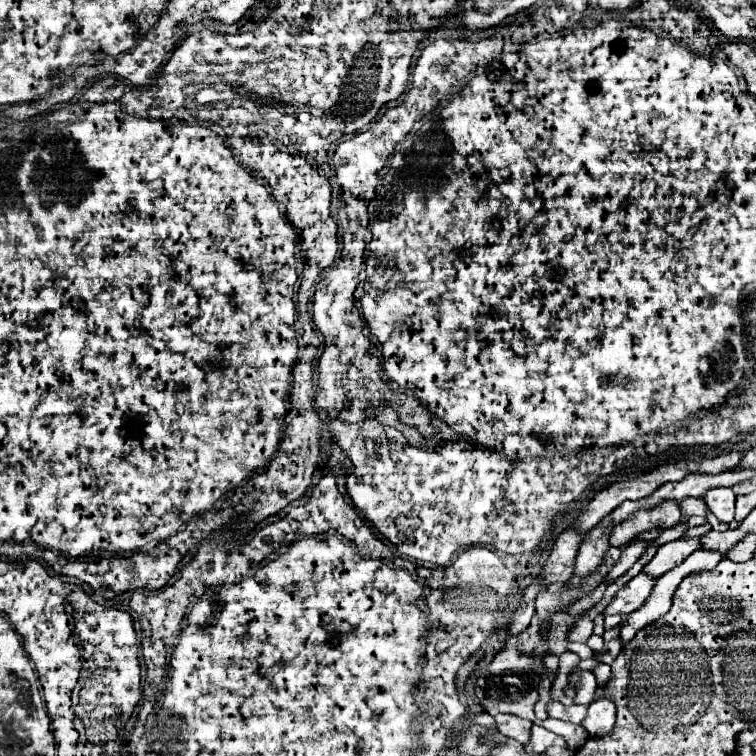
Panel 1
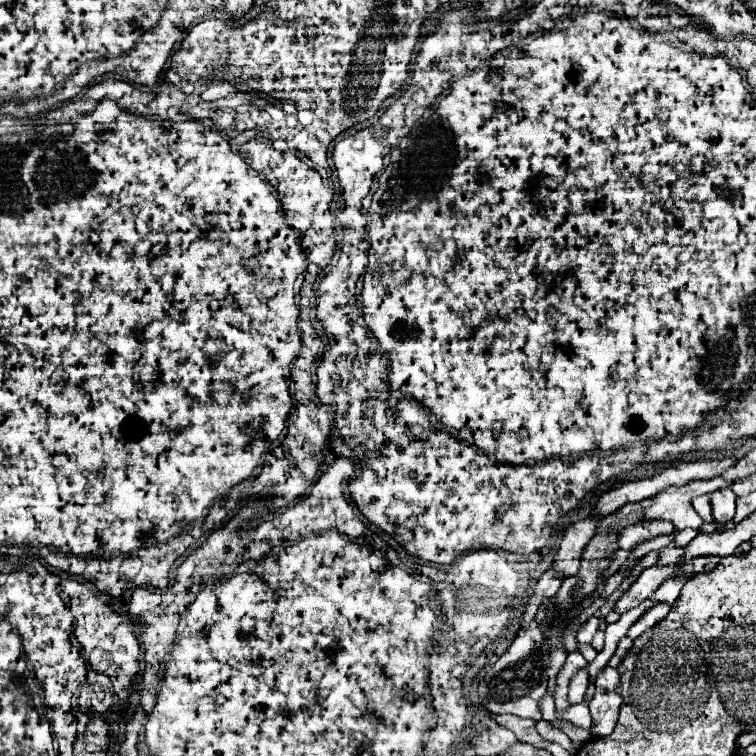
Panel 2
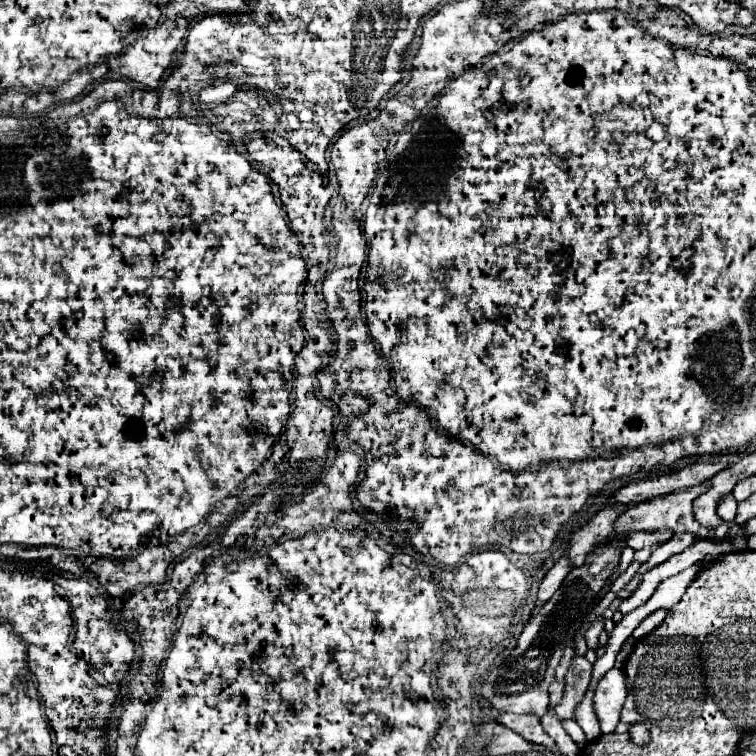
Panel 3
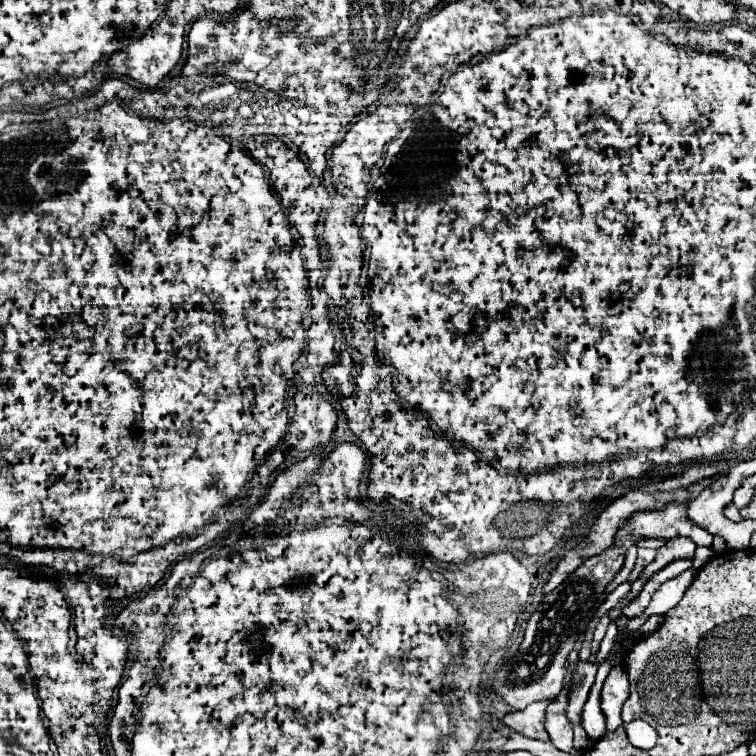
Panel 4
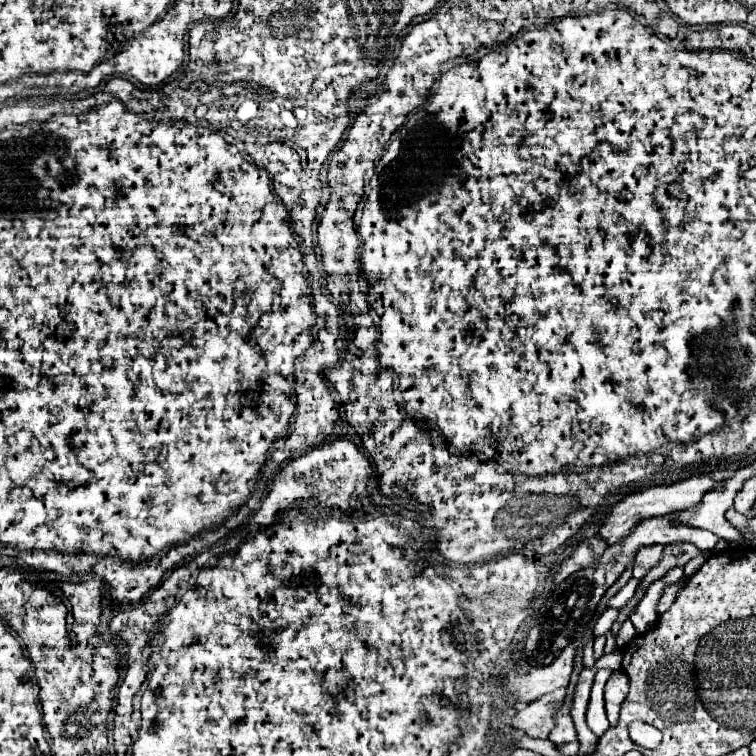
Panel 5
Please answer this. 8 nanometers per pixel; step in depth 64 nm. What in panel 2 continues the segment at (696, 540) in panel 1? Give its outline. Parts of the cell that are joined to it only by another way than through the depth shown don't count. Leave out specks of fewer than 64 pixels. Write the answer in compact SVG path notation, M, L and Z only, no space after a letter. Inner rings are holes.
M669 544L666 548L662 548L662 550L658 552L658 562L656 562L656 566L666 566L679 563L681 558L685 555L685 550L686 547L678 548Z

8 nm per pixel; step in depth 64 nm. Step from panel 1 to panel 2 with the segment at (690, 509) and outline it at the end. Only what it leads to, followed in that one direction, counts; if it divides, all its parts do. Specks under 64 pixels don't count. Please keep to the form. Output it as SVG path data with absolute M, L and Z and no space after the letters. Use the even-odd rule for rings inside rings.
M698 496L698 498L694 498L694 500L692 500L692 508L696 510L698 516L702 516L704 522L712 522L712 520L714 520L714 518L712 518L712 506L710 506L708 496Z

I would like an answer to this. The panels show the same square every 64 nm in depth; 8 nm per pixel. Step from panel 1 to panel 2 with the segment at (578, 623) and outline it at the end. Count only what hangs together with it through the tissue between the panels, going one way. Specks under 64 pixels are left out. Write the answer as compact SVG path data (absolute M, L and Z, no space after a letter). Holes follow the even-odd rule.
M588 618L588 622L578 630L576 634L576 640L578 642L584 642L584 644L590 644L592 642L592 636L598 632L598 618Z

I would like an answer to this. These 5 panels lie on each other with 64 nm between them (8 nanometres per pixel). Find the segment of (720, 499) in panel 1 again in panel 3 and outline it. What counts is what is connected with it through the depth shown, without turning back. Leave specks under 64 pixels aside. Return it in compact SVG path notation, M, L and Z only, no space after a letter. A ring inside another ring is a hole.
M726 494L726 496L720 500L720 504L718 504L718 514L720 514L720 518L726 520L726 522L732 522L732 520L734 520L734 516L736 516L736 500L734 500L732 494Z

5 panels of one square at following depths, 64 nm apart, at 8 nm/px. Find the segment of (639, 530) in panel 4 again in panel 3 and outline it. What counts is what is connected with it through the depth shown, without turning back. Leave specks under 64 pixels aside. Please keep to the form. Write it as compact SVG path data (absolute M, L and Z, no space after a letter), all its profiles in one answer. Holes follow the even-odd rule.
M708 482L700 484L700 486L692 486L688 490L678 490L678 492L670 492L666 496L656 496L654 500L646 500L646 502L640 502L636 506L630 506L626 508L624 512L620 512L620 516L616 518L616 524L614 524L614 534L612 534L612 546L616 542L620 542L624 538L624 534L628 530L656 530L656 528L670 528L674 532L694 532L698 536L698 530L700 530L700 524L698 520L694 518L694 512L692 512L692 500L698 498L702 492L706 492L710 488Z

